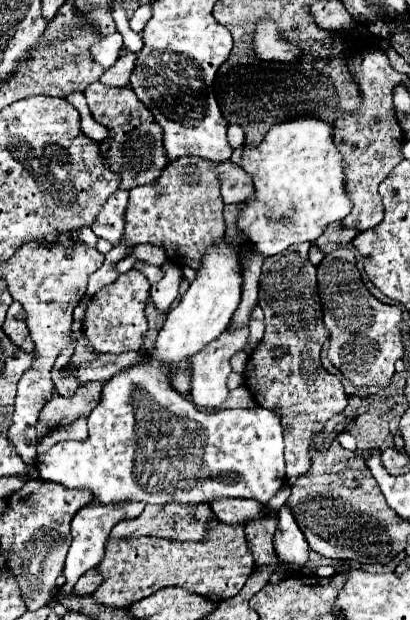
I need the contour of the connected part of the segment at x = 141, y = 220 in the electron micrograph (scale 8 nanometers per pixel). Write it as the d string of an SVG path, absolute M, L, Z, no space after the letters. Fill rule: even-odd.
M180 157L166 165L164 175L160 175L156 183L132 189L124 213L126 223L122 243L106 255L104 265L89 277L86 295L93 297L102 287L113 283L120 275L115 271L114 265L124 259L138 243L162 247L170 261L198 271L208 247L222 243L226 229L222 217L224 201L220 197L220 185L214 167L216 163L206 159Z

